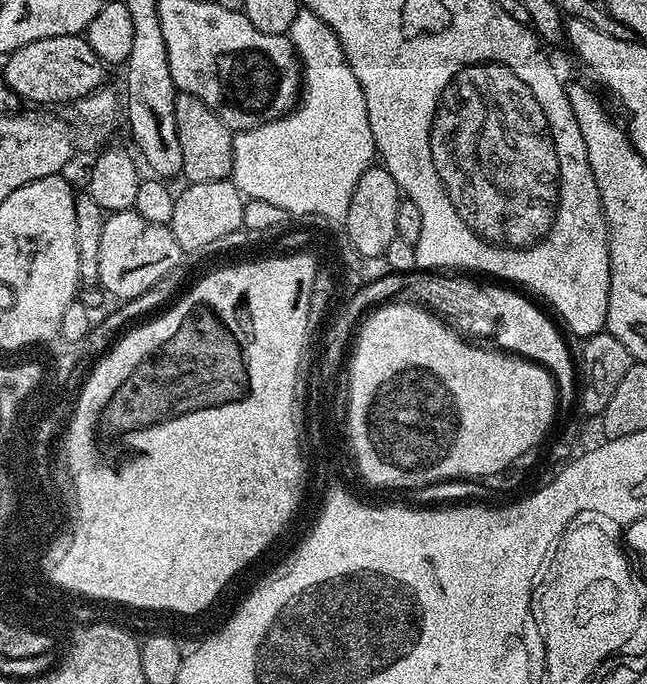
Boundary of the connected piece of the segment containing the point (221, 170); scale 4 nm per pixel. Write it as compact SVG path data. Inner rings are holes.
M177 91L174 98L174 122L178 134L178 146L182 146L182 176L188 184L198 182L218 182L227 180L232 175L234 162L234 133L232 129L194 94Z

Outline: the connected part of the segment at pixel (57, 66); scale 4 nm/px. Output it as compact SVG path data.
M83 35L59 36L58 38L42 38L38 42L30 42L18 51L11 53L4 64L2 79L14 90L14 94L21 101L29 100L32 104L68 104L80 100L105 87L104 72L106 65L94 50L90 50L90 42Z

